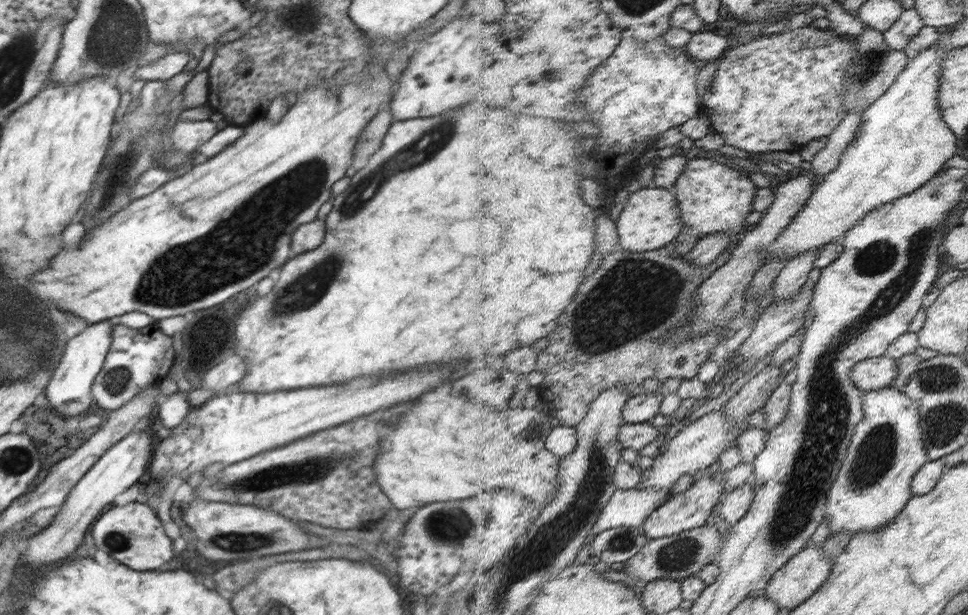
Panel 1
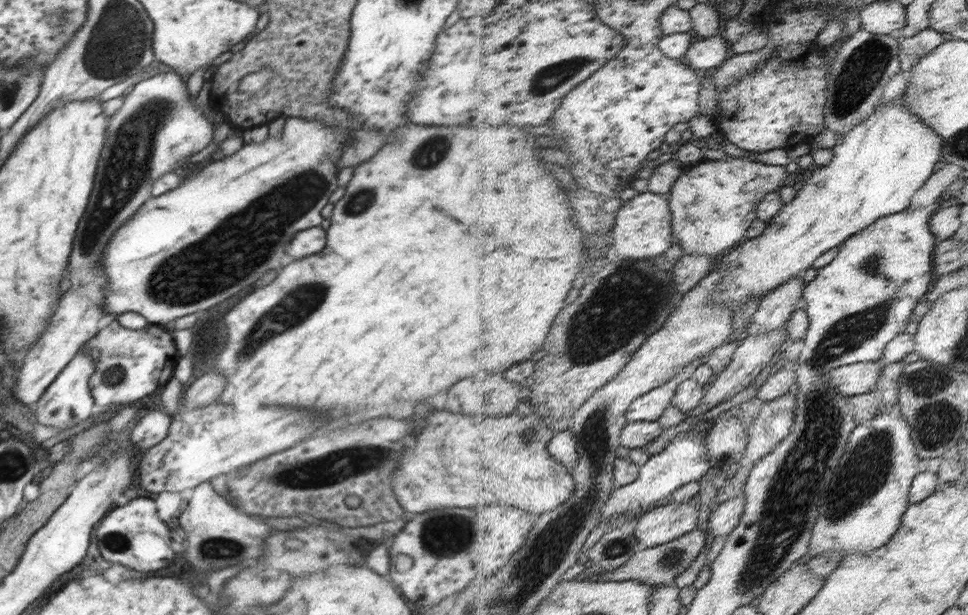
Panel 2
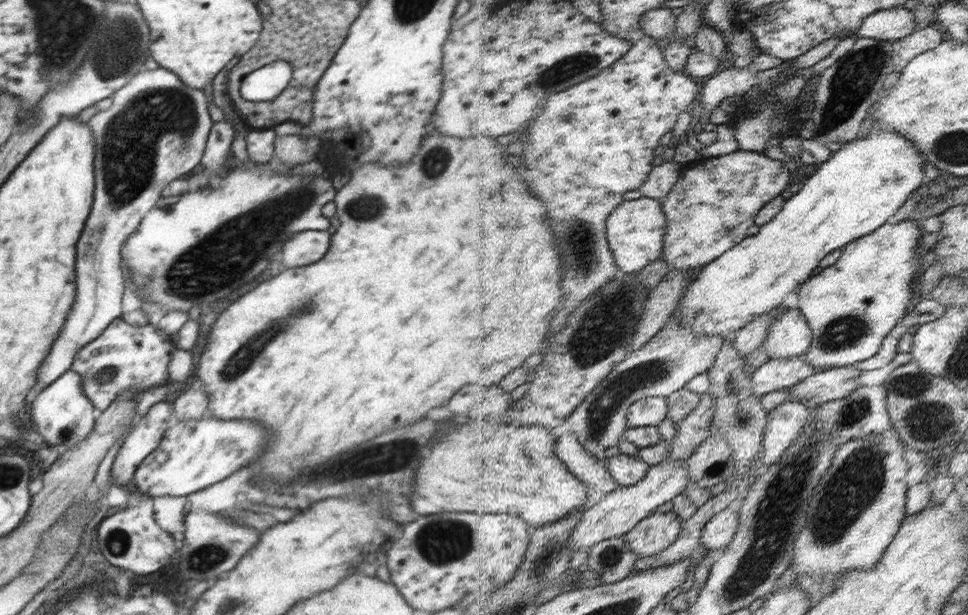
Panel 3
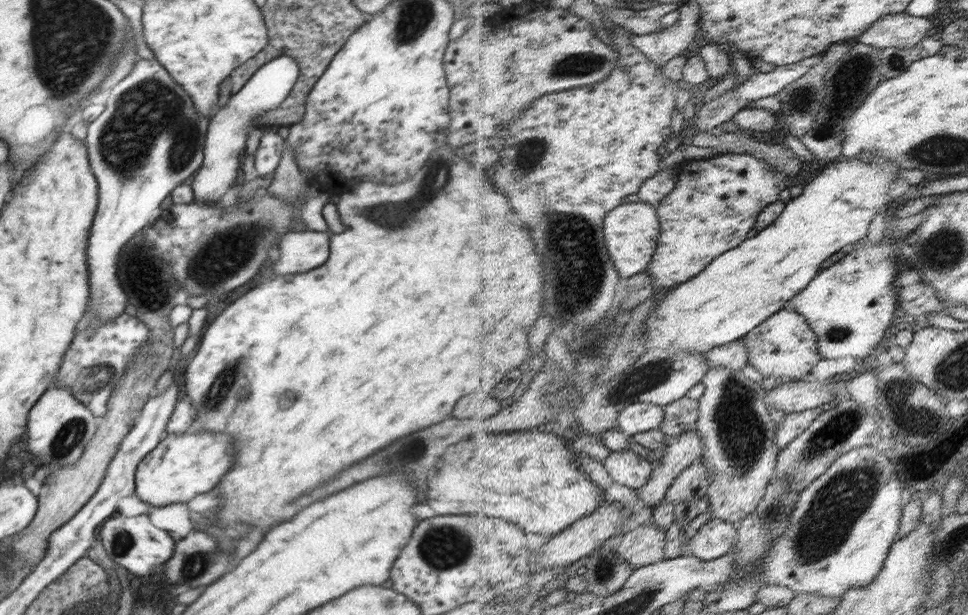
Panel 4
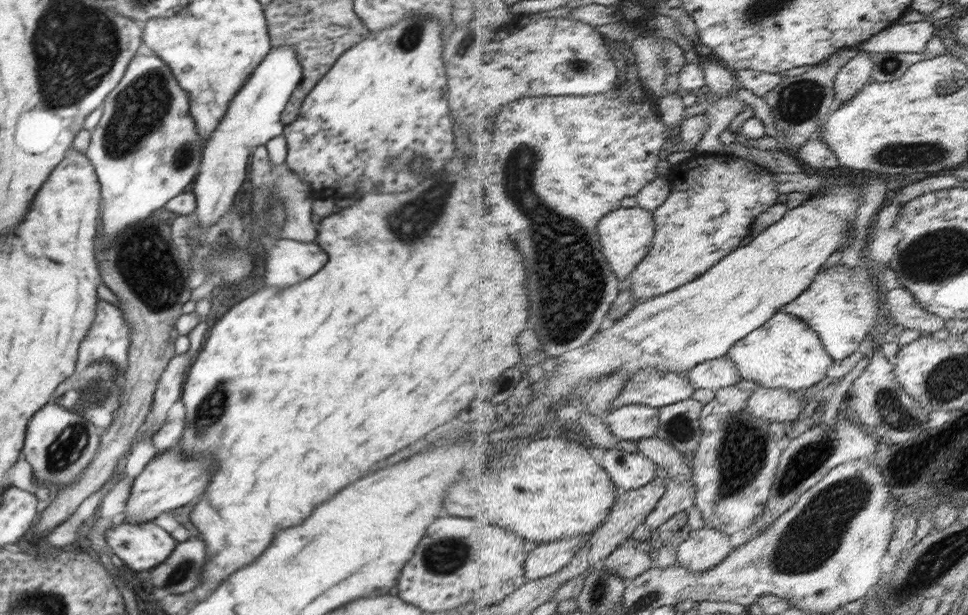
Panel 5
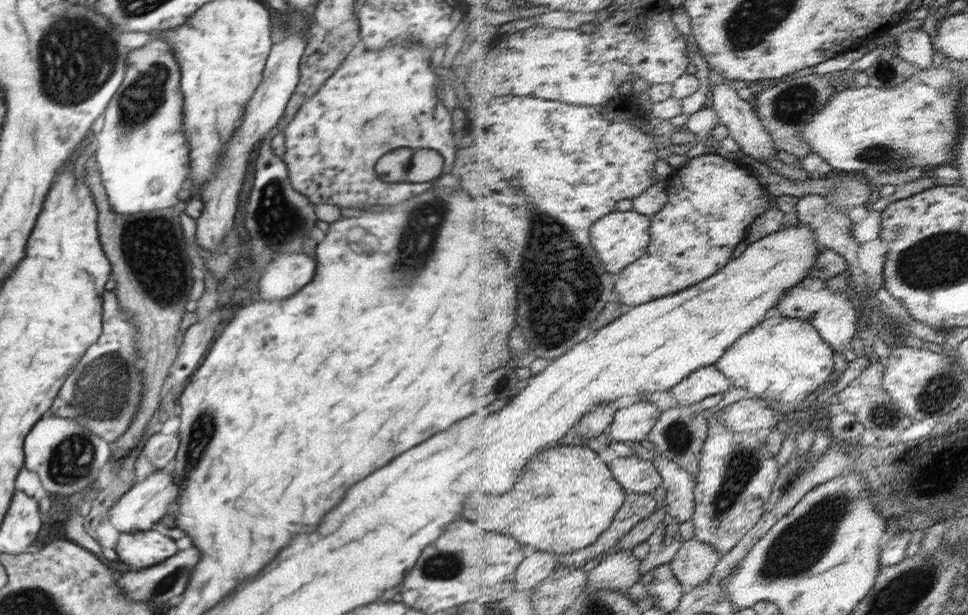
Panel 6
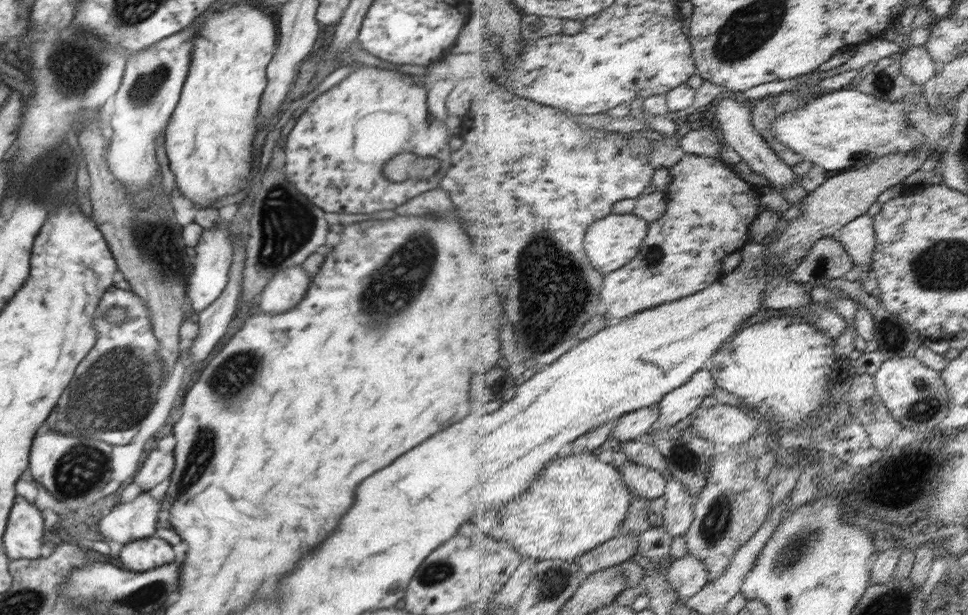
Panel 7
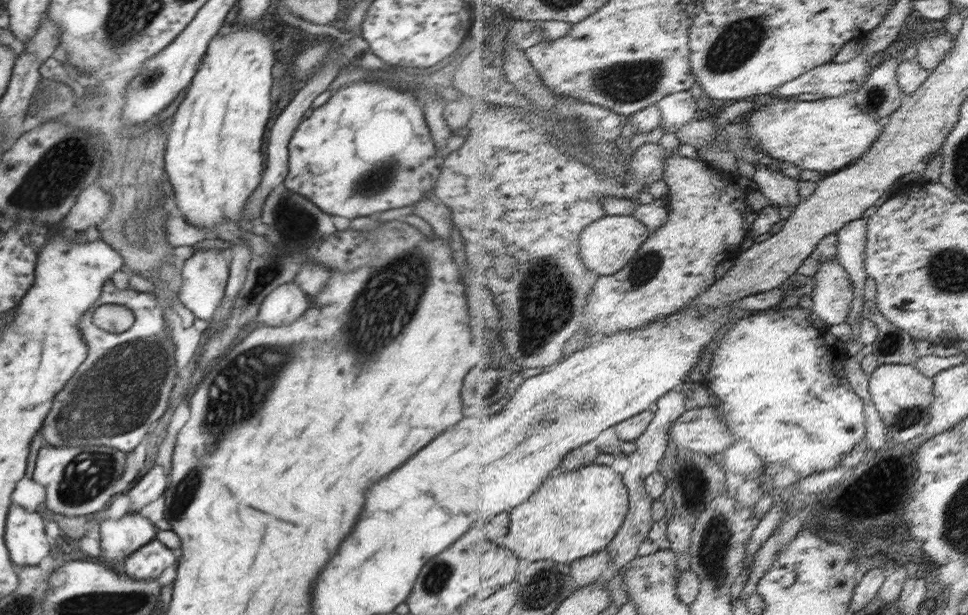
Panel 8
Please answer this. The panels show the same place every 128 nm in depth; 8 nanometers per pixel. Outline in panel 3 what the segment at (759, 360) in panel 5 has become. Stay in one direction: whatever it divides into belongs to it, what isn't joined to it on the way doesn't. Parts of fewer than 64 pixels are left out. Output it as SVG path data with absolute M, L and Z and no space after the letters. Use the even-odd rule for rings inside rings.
M789 308L776 318L772 333L763 348L769 353L770 360L776 358L806 358L809 350L813 348L814 332L810 321L801 308Z

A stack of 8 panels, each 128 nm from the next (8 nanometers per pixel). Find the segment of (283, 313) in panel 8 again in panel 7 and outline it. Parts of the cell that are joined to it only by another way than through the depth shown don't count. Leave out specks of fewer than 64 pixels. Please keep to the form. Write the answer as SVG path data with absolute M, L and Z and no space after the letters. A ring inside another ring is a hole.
M301 264L280 268L260 293L260 310L278 314L296 307L311 283L310 273Z

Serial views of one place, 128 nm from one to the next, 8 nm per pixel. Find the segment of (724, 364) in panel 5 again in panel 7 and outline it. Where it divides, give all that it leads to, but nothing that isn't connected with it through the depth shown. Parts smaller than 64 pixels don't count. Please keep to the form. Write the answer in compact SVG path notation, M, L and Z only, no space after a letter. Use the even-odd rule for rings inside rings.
M710 367L698 372L688 384L682 385L677 391L670 392L670 395L665 397L661 404L662 416L646 439L652 441L651 437L660 429L680 423L696 413L706 397L714 396L718 388L718 380Z

